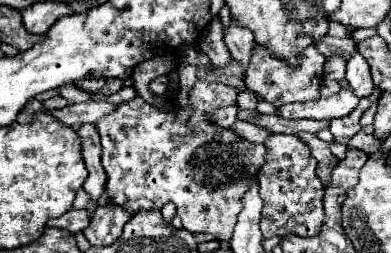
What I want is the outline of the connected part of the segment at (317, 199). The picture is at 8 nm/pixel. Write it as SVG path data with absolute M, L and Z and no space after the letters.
M269 136L265 140L265 166L259 170L259 196L263 198L261 234L273 236L317 236L323 226L323 184L315 174L317 160L299 136Z

